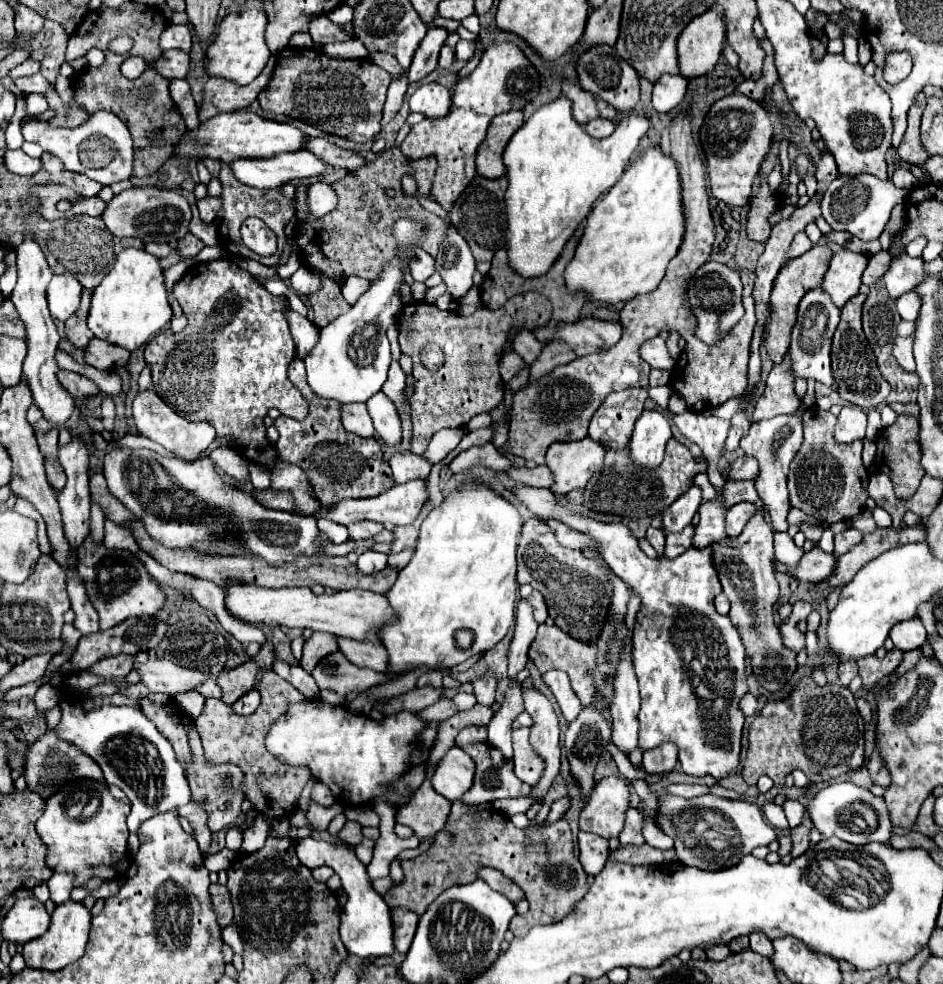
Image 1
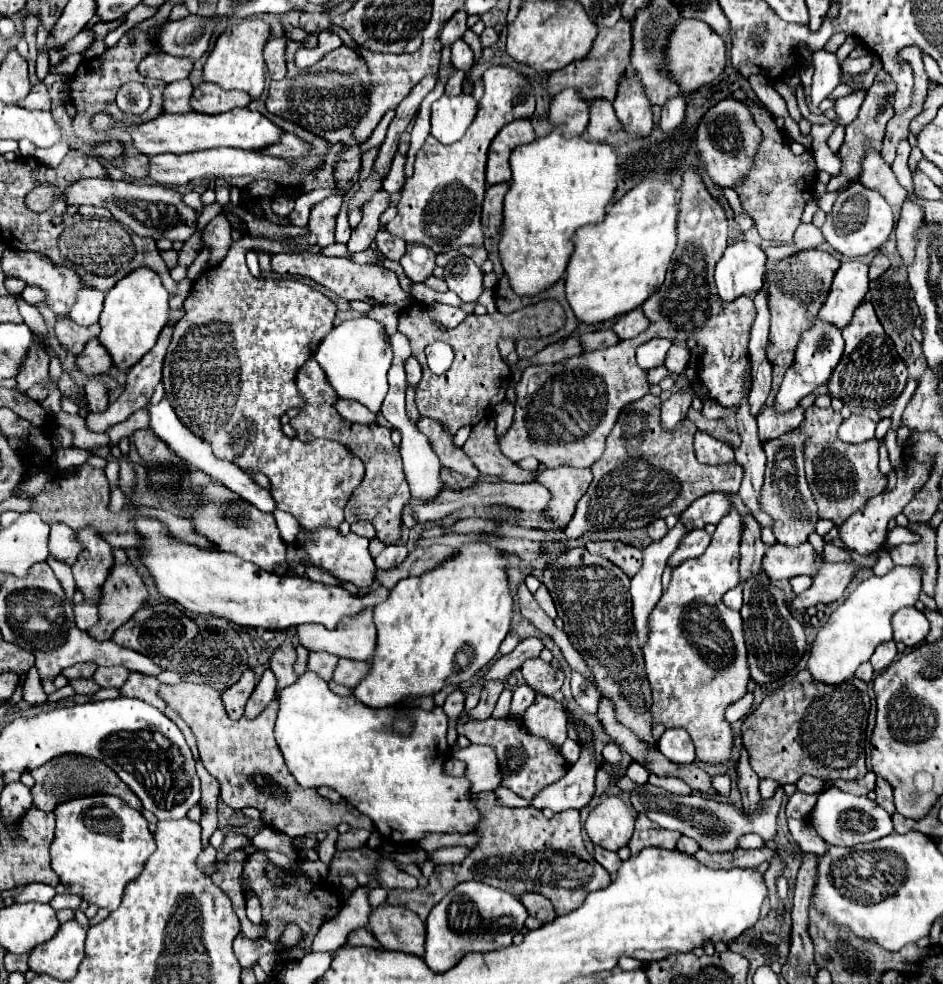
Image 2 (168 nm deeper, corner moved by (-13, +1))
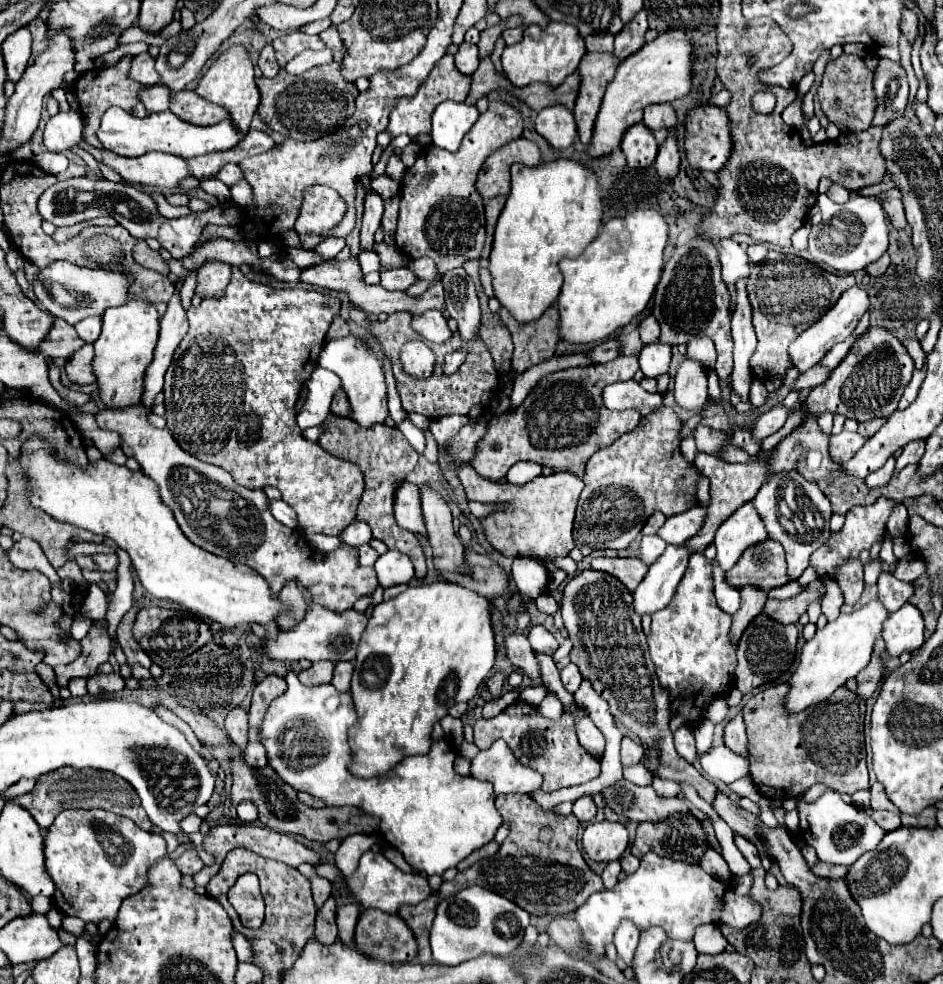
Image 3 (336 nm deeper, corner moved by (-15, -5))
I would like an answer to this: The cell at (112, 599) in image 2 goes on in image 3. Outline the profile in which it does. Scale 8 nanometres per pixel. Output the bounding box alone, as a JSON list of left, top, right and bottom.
[56,626,112,686]

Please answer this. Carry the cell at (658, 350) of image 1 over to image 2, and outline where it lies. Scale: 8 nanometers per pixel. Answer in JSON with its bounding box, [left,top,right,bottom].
[636,338,672,370]

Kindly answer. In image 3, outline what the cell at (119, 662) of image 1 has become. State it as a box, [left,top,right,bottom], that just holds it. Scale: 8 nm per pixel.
[88,672,124,696]

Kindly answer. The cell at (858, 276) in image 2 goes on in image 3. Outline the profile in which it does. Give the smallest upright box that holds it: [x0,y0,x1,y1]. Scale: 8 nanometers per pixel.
[788,286,870,372]

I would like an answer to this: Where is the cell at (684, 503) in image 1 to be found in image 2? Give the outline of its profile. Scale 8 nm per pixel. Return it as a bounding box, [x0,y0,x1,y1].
[630,524,686,644]

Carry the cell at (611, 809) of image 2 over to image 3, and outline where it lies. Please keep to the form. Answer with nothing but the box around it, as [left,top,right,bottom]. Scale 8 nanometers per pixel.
[582,822,628,862]

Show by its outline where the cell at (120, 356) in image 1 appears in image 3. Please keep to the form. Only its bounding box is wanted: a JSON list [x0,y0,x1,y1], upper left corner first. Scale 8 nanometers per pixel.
[68,344,96,384]

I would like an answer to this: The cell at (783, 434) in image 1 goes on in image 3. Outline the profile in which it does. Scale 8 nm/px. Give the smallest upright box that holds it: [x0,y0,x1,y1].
[752,470,832,580]

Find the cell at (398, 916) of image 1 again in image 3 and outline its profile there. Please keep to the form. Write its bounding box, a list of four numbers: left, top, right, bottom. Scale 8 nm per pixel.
[356,910,418,962]

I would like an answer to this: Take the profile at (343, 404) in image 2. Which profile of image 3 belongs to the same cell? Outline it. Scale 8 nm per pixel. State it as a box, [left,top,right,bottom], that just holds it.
[332,390,352,418]

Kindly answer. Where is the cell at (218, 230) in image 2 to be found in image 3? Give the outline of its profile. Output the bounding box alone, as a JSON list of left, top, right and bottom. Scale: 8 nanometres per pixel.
[196,260,230,296]

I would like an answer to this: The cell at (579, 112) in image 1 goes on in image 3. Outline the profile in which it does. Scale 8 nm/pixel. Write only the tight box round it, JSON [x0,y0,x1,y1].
[536,106,578,150]

